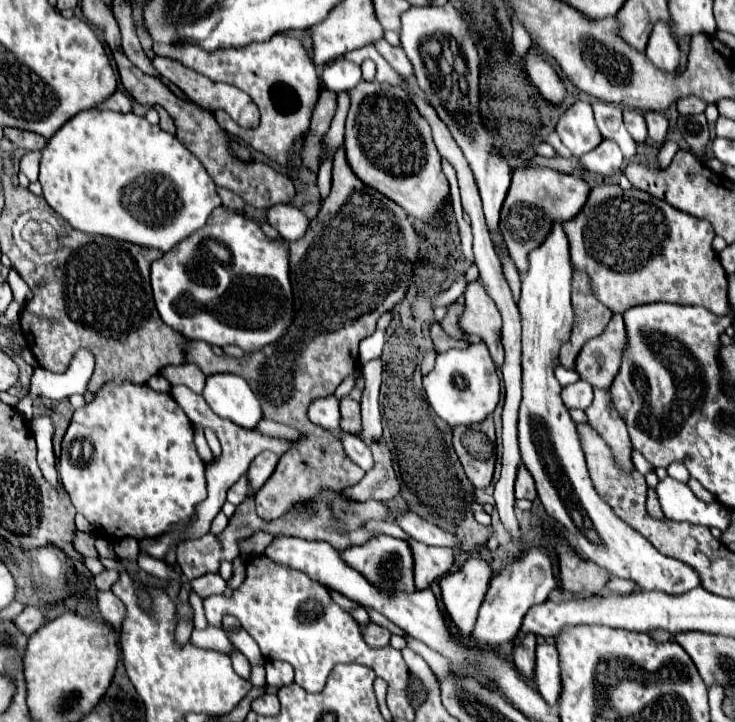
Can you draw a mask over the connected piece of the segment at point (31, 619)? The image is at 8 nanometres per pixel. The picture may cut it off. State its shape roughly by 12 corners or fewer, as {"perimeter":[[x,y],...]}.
{"perimeter":[[24,608],[14,626],[32,636],[44,624],[38,608]]}

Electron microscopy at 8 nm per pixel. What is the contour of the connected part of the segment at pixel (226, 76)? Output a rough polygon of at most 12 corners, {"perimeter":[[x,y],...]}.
{"perimeter":[[276,34],[208,54],[154,44],[158,56],[250,94],[258,128],[222,110],[222,130],[288,162],[321,83],[298,38]]}

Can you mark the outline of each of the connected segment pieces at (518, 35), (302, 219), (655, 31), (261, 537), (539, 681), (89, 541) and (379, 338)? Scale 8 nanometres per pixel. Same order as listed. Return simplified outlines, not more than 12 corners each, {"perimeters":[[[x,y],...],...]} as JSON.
{"perimeters":[[[514,20],[512,54],[522,56],[532,38],[518,20]],[[276,204],[266,220],[286,242],[302,238],[308,216],[296,204]],[[666,22],[654,24],[646,56],[678,72],[680,50]],[[258,532],[240,542],[240,556],[260,556],[272,534]],[[536,648],[536,688],[548,706],[560,702],[560,658]],[[76,530],[74,548],[82,556],[96,556],[96,534]],[[384,330],[360,342],[360,362],[380,358]]]}

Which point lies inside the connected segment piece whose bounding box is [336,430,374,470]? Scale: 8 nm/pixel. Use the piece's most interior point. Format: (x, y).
(357, 450)

